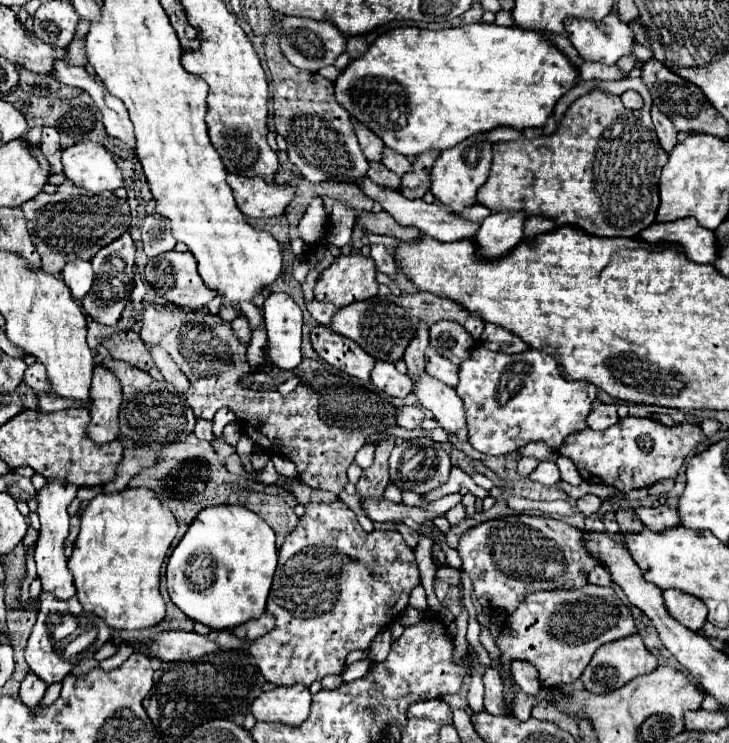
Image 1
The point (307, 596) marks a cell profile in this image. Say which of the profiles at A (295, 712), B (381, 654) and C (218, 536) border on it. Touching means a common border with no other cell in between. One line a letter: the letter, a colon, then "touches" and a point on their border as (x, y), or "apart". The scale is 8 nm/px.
A: touches (294, 684)
B: touches (375, 636)
C: touches (273, 580)

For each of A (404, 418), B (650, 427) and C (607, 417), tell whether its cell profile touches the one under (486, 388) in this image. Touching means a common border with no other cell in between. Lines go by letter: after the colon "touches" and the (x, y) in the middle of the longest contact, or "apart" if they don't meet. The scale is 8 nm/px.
A: apart
B: touches (571, 435)
C: touches (587, 416)

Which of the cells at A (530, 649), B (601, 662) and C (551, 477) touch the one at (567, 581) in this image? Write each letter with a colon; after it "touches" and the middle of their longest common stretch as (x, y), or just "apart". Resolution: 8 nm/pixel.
A: touches (546, 590)
B: apart
C: apart

